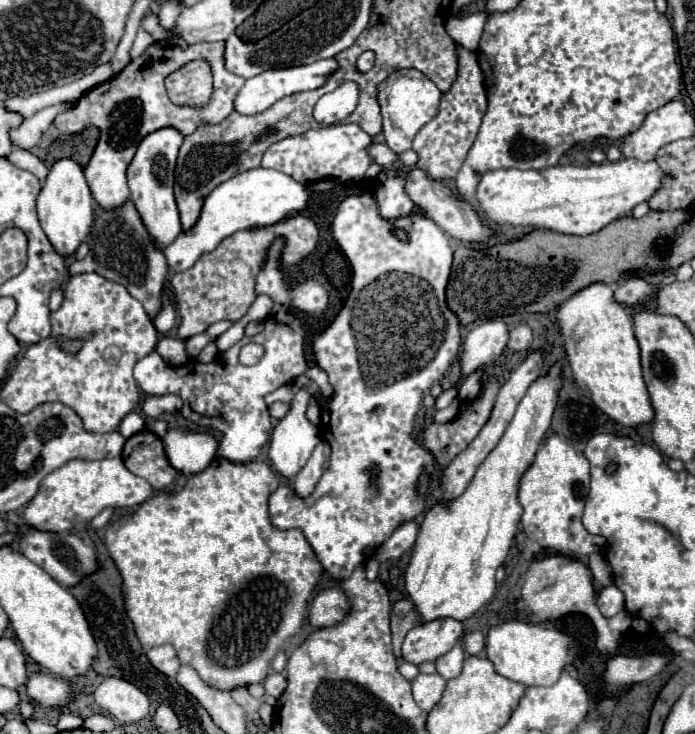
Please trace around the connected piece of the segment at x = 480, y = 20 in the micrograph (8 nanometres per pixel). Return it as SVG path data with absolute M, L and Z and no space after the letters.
M477 12L477 14L465 16L465 18L451 16L445 22L445 30L465 50L475 52L477 44L479 44L479 38L481 38L481 32L483 32L483 26L485 26L485 18L487 18L485 12Z

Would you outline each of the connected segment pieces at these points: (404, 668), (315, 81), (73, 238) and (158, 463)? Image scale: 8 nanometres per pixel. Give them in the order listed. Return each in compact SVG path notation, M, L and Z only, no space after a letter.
M399 658L399 672L401 672L401 676L403 676L407 682L413 682L413 680L417 678L417 674L419 674L419 668L417 668L415 664L405 662L403 658Z
M327 58L327 60L317 60L315 64L307 64L307 66L293 66L293 68L275 68L275 70L265 70L253 78L249 78L245 82L245 86L239 90L239 96L235 98L235 110L239 114L257 114L267 110L269 106L273 106L277 100L291 96L295 92L303 92L303 90L315 90L321 88L327 78L339 68L335 58Z
M61 158L51 166L47 180L37 196L37 214L43 232L61 256L73 254L77 246L85 240L93 224L93 196L85 180L83 168L75 160Z
M139 432L131 436L125 444L123 454L125 466L141 478L151 478L151 484L155 488L171 484L177 476L177 472L167 462L163 442L153 432Z

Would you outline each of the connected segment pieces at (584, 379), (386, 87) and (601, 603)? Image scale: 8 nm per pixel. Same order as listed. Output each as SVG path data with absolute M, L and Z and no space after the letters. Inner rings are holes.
M591 284L591 288L583 288L577 292L563 308L557 312L557 320L561 326L561 334L565 336L565 352L571 364L575 382L580 390L589 398L601 412L611 416L613 420L621 422L623 426L635 428L639 424L649 424L655 418L643 376L641 376L641 362L639 362L639 342L633 332L633 322L627 316L621 304L613 300L613 288L607 284Z
M401 70L391 74L381 86L379 86L379 104L381 104L381 114L383 114L383 134L387 146L401 154L411 150L415 134L437 114L439 110L439 98L441 92L439 88L425 78L423 74L415 70Z
M611 584L611 586L605 586L601 592L599 592L599 598L597 598L597 606L601 610L603 616L615 616L617 612L621 612L625 608L625 596L623 592Z

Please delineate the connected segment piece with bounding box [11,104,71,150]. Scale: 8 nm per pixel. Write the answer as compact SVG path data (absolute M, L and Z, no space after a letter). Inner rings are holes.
M57 104L57 106L49 106L39 110L35 116L27 118L17 130L11 132L11 142L15 148L27 148L31 150L33 146L37 146L37 142L41 140L41 134L51 126L53 118L59 112L65 112L67 108L71 108L71 104Z

